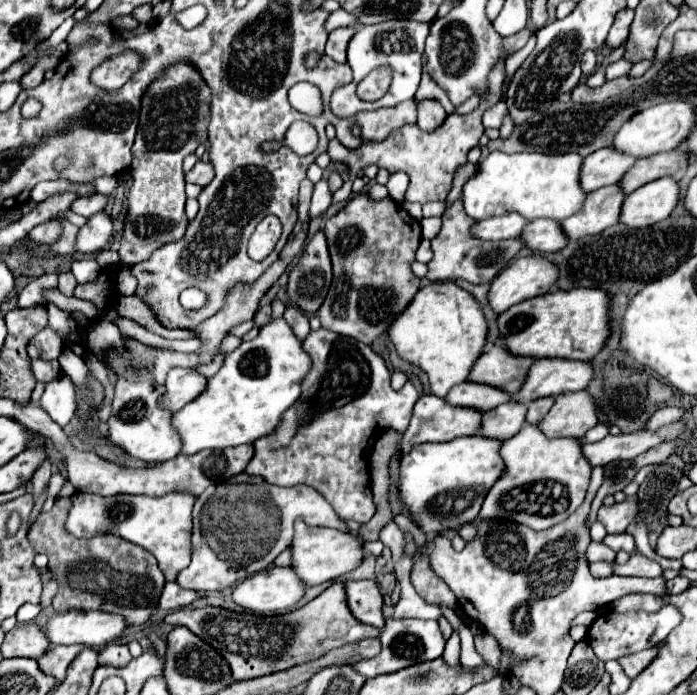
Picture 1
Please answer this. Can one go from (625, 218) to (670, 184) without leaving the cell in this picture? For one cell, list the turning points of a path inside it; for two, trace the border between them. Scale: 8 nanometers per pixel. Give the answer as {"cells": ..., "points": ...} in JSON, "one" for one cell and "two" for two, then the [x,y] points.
{"cells":"one","points":[[629,216]]}

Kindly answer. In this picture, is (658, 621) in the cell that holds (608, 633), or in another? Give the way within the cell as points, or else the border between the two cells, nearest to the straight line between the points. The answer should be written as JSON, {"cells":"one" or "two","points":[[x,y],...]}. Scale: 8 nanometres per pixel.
{"cells":"one","points":[[609,627]]}

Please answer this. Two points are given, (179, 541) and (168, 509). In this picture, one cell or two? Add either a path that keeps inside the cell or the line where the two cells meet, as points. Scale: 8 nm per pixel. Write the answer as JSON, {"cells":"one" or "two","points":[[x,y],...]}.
{"cells":"one","points":[[169,529]]}

